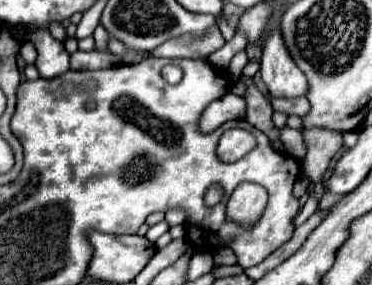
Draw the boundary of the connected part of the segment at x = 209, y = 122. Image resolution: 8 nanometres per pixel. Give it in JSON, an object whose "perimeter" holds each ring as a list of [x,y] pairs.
{"perimeter":[[[226,93],[224,97],[220,97],[218,101],[214,101],[206,107],[206,111],[200,117],[200,129],[214,131],[216,127],[220,127],[222,123],[226,123],[230,119],[245,119],[245,117],[246,102],[244,99],[234,93]]]}

